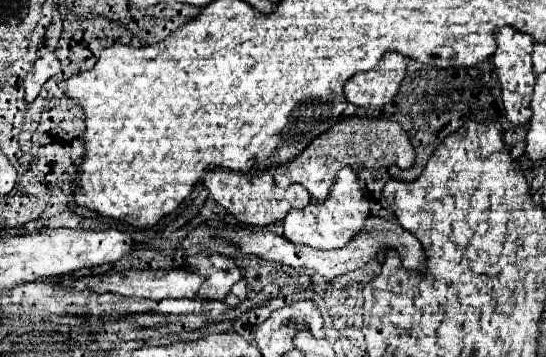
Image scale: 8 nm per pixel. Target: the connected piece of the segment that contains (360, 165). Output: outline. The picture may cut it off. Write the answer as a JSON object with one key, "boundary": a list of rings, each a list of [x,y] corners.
{"boundary":[[[350,117],[336,123],[334,129],[316,137],[308,145],[308,149],[302,151],[290,165],[274,167],[272,175],[280,189],[288,189],[288,185],[300,183],[316,203],[322,203],[328,199],[336,173],[342,167],[358,171],[358,169],[382,169],[390,165],[398,165],[400,169],[408,169],[414,165],[414,147],[404,129],[400,127],[400,123],[388,119]]]}

